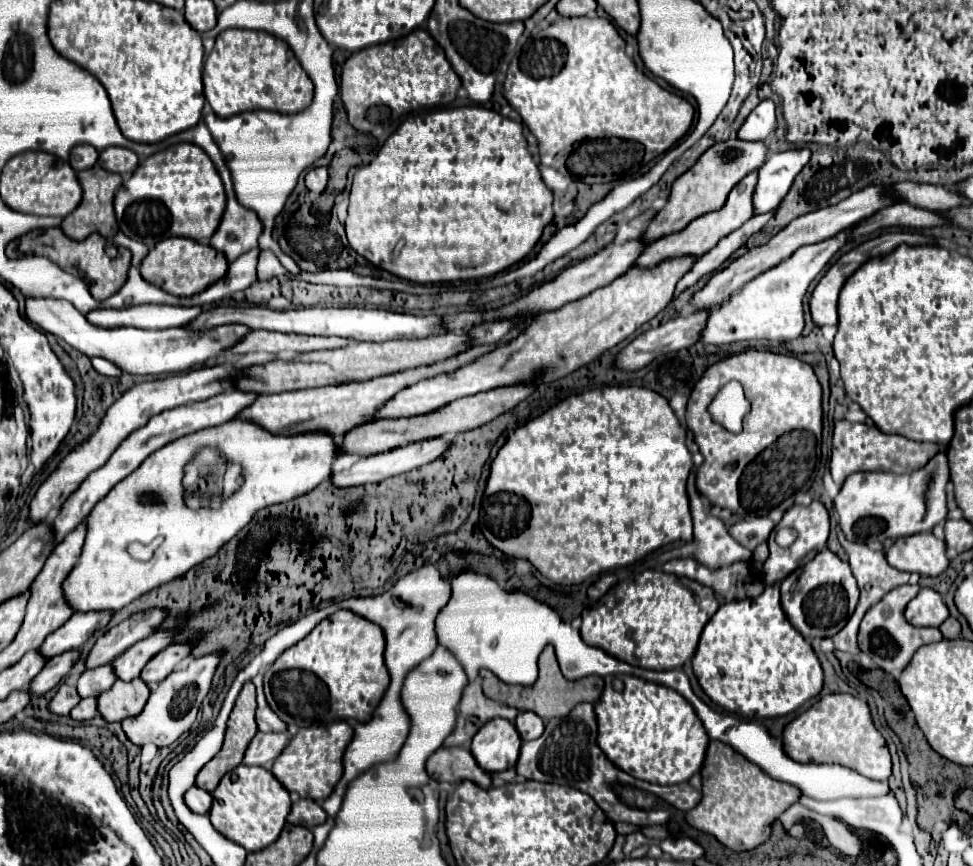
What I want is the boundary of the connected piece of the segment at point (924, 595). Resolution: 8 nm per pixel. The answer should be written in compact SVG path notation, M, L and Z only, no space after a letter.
M923 588L905 610L905 618L913 626L941 626L941 622L949 616L947 606L943 604L941 596L931 590Z

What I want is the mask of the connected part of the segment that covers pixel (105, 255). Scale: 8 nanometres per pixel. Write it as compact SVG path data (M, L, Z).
M45 228L39 232L31 232L25 238L17 238L7 246L7 252L11 258L39 254L39 256L53 260L65 272L71 272L71 274L79 276L81 280L85 280L91 296L99 302L113 296L127 282L127 272L131 266L131 252L125 248L117 248L113 242L105 240L101 234L91 234L85 240L75 242L75 240L67 238L61 228Z

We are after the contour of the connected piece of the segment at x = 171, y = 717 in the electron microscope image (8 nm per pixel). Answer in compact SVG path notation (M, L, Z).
M211 652L211 654L199 656L199 658L189 658L185 666L173 670L163 682L159 682L157 688L151 690L151 696L149 696L143 712L139 716L131 716L131 718L123 720L123 730L125 730L127 738L137 746L155 742L161 748L161 746L173 744L183 732L187 732L197 718L197 710L199 710L203 698L211 690L211 680L221 662L221 656L223 656L221 652Z

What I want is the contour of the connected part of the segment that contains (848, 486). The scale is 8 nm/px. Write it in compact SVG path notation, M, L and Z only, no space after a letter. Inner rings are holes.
M937 454L923 470L913 474L889 474L889 472L857 472L851 474L841 492L835 496L835 510L839 514L839 526L851 542L883 542L913 536L919 532L931 532L933 526L947 520L949 508L945 490L931 492L933 474L947 472L947 456Z

